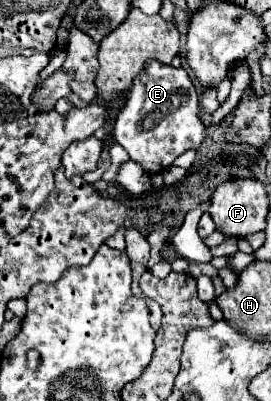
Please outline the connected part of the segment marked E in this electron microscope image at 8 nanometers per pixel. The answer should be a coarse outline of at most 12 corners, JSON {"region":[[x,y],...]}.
{"region":[[149,59],[113,135],[161,173],[207,135],[183,67]]}

